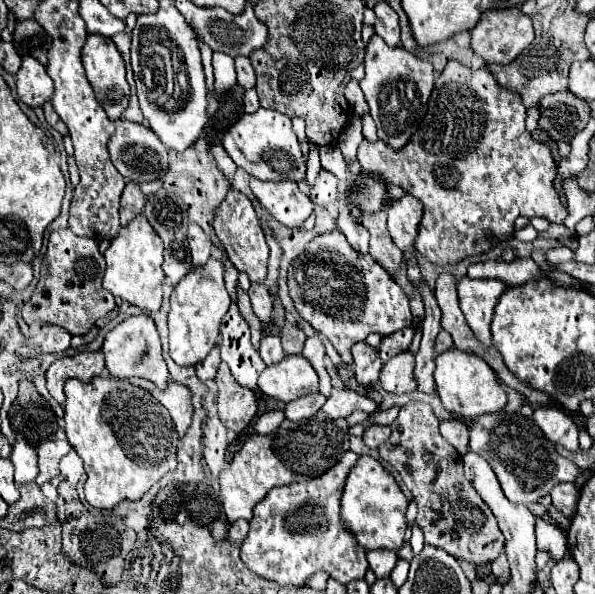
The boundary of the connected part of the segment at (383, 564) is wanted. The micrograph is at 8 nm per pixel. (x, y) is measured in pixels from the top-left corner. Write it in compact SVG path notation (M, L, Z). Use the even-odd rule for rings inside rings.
M392 549L368 551L368 563L370 563L372 571L376 573L376 577L388 577L396 565L396 559L398 559L398 555Z

